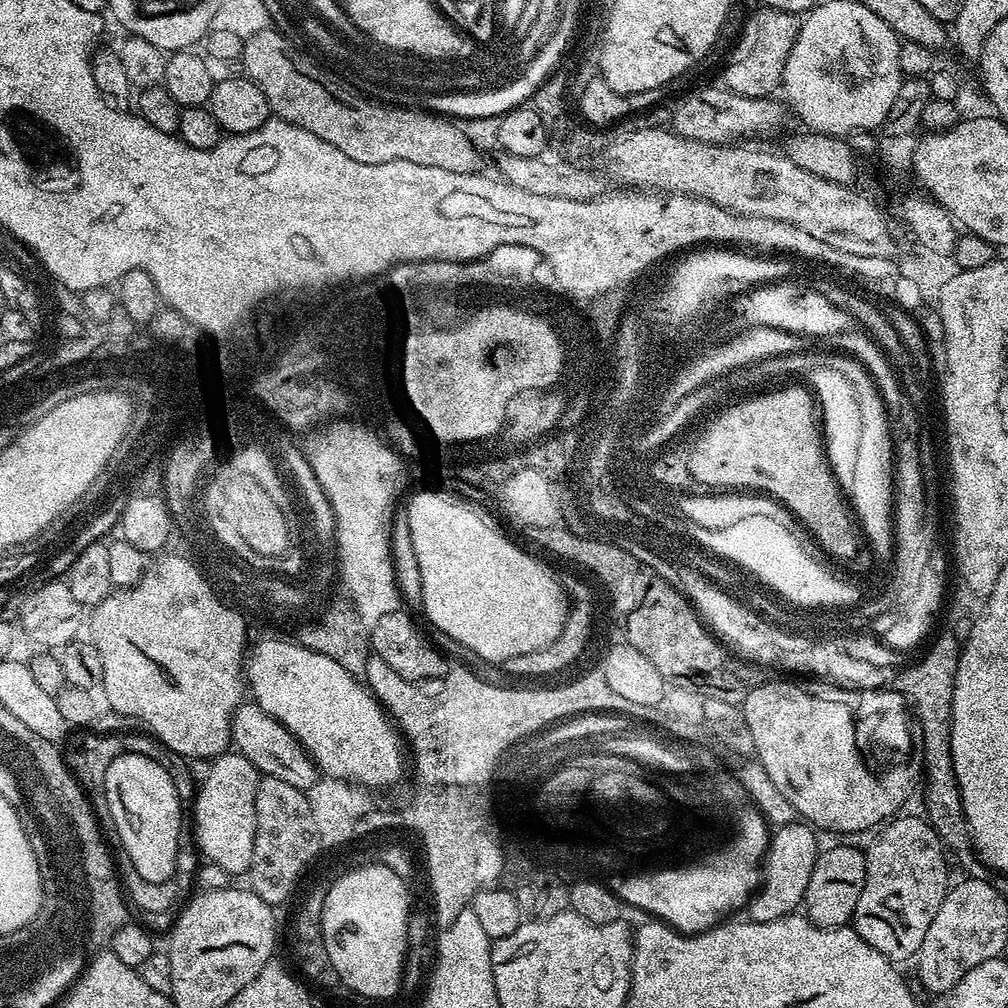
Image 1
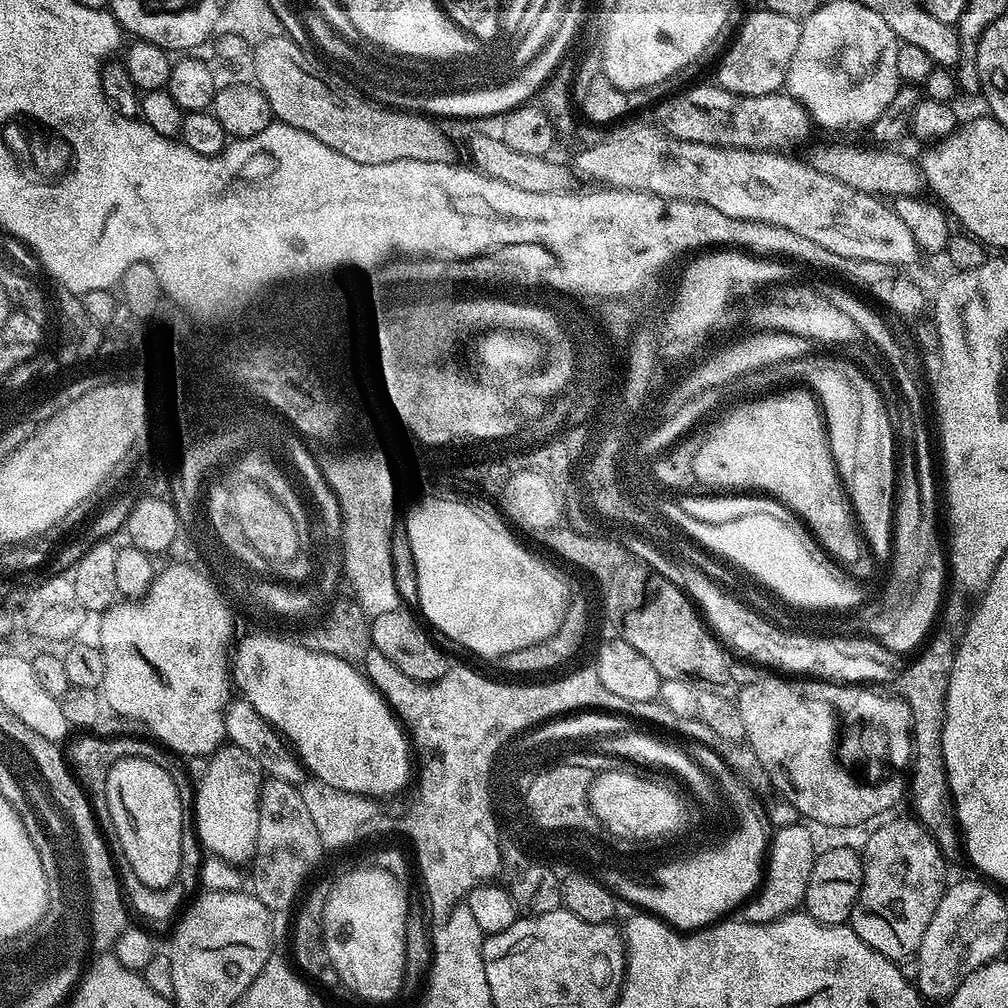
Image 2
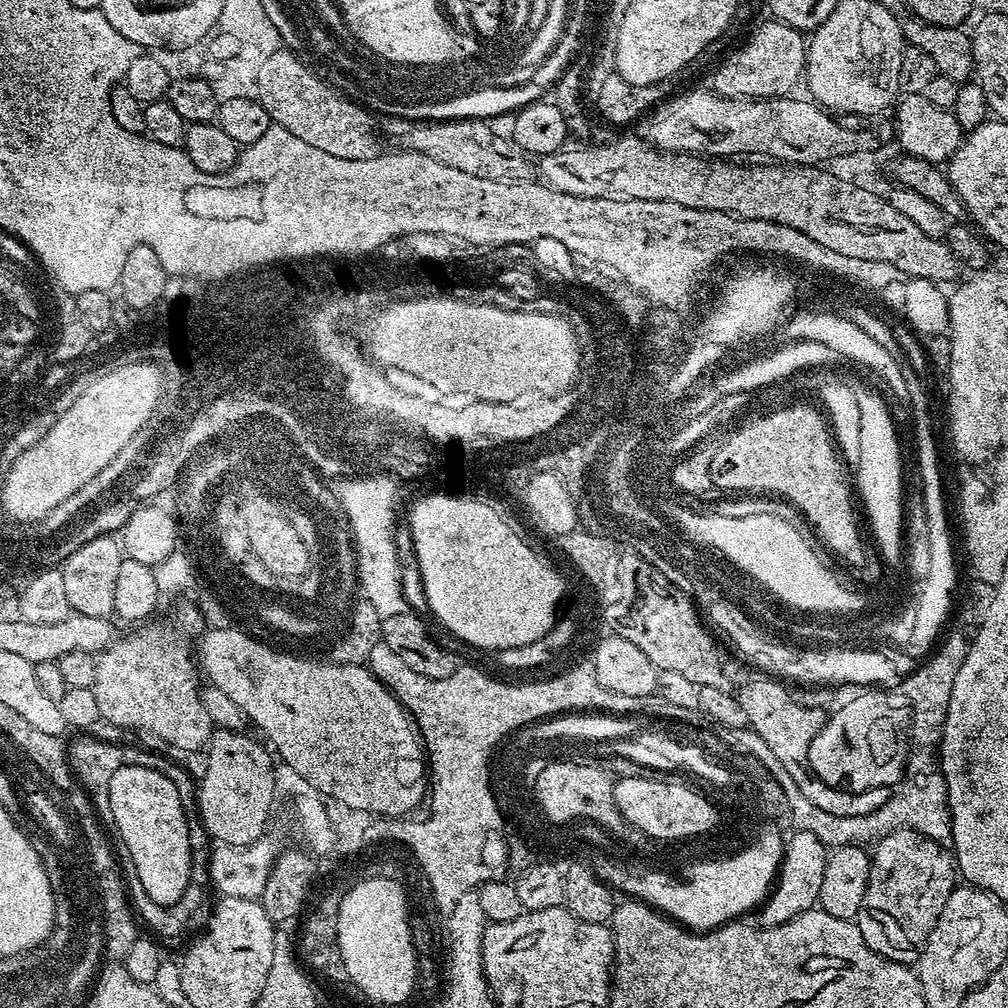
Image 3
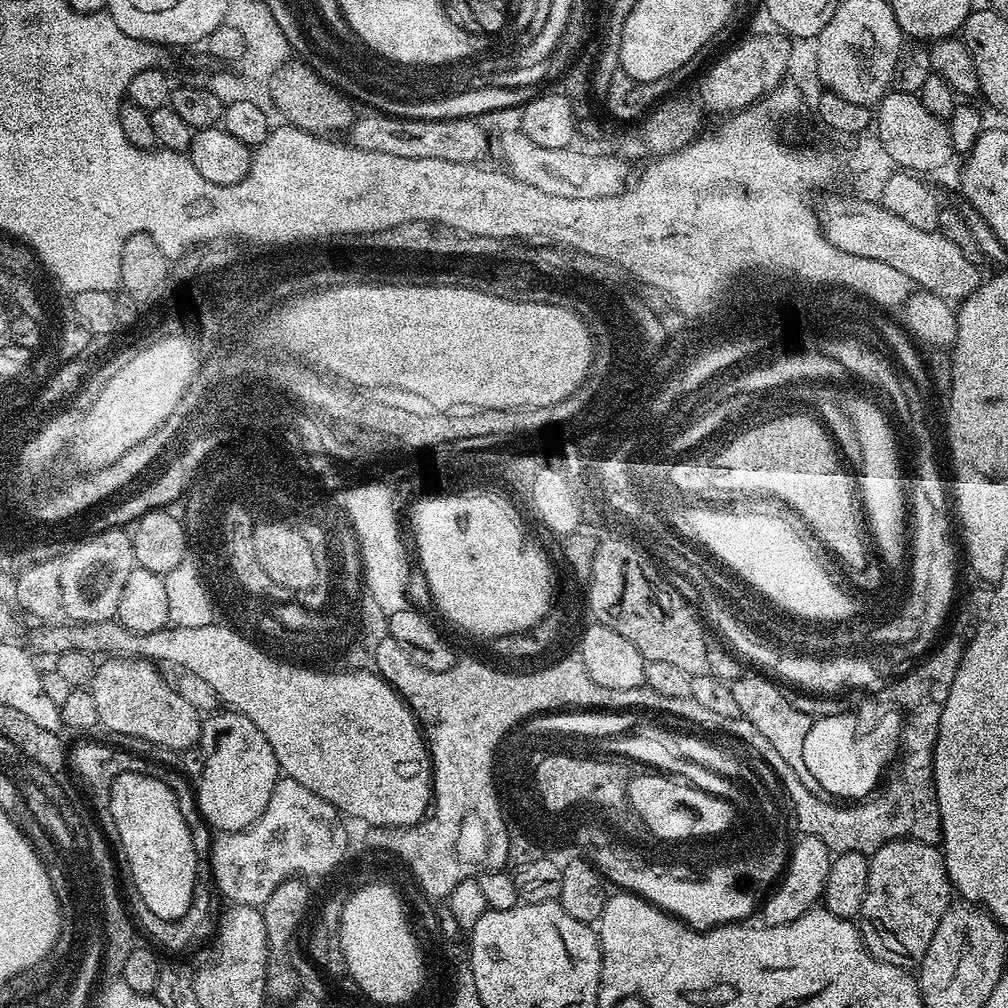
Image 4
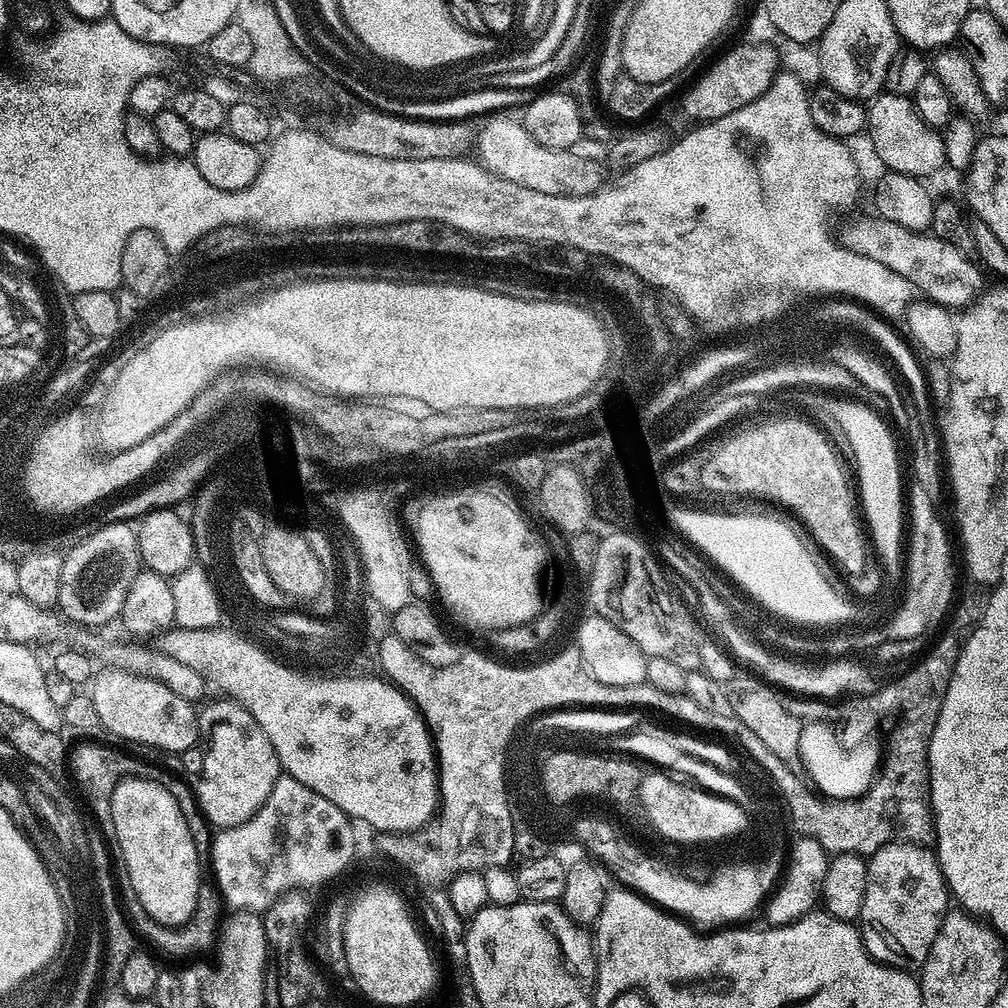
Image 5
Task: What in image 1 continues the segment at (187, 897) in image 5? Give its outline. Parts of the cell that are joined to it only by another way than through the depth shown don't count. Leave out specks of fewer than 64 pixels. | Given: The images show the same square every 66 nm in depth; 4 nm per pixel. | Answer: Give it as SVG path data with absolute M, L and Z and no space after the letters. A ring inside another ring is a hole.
M122 754L110 762L104 783L106 816L116 827L119 847L134 862L138 873L149 882L165 883L173 879L179 850L179 826L182 815L174 778L158 762L142 754Z

